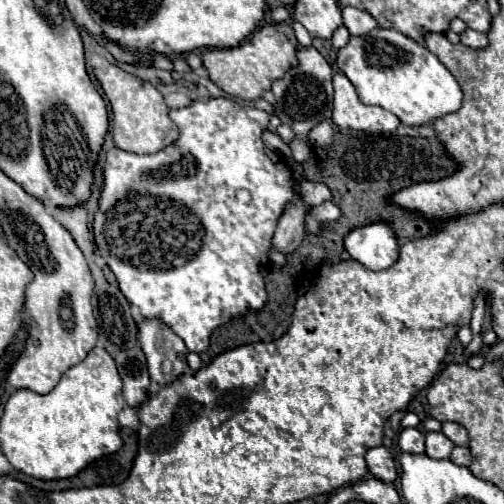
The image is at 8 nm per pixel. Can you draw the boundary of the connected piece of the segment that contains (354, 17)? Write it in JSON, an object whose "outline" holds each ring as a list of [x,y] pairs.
{"outline":[[[343,7],[343,23],[351,35],[367,35],[379,27],[379,23],[367,11],[357,7]]]}

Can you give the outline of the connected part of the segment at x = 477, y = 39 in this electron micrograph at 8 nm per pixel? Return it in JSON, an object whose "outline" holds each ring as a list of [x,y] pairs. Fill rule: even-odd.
{"outline":[[[465,29],[459,37],[461,37],[461,43],[471,47],[471,49],[481,49],[487,43],[487,35],[479,33],[479,31],[473,31],[473,29]]]}

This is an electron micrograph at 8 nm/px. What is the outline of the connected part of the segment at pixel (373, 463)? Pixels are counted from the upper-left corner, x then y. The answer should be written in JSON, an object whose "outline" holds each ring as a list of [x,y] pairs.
{"outline":[[[373,447],[367,451],[365,455],[369,471],[373,473],[373,477],[377,477],[383,483],[393,483],[397,479],[397,471],[395,471],[395,461],[391,457],[391,453],[385,447]]]}

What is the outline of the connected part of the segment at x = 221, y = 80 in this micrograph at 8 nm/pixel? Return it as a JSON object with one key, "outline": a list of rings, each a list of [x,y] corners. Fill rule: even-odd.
{"outline":[[[289,23],[263,25],[259,27],[259,31],[255,31],[253,37],[245,39],[241,45],[233,49],[205,49],[201,55],[201,61],[209,71],[209,79],[221,91],[243,101],[253,101],[253,99],[259,99],[263,91],[271,89],[271,83],[275,79],[281,79],[281,75],[289,67],[297,65],[295,31]]]}

